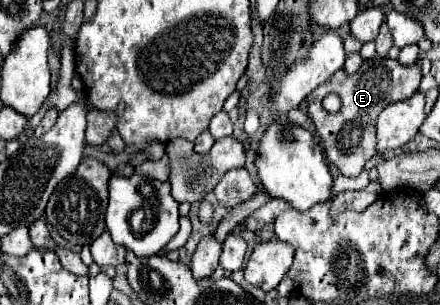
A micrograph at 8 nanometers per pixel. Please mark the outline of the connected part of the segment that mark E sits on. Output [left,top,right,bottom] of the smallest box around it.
[308,58,420,176]

